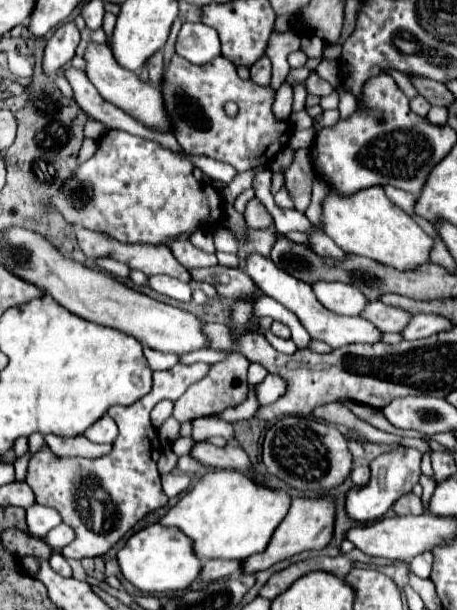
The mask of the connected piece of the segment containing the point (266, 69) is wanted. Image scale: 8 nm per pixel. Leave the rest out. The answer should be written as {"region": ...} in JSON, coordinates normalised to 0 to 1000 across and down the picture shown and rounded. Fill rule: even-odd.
{"region":[[[580,90],[575,93],[580,95],[569,95],[547,111],[547,128],[569,141],[582,143],[593,136],[595,105]]]}

